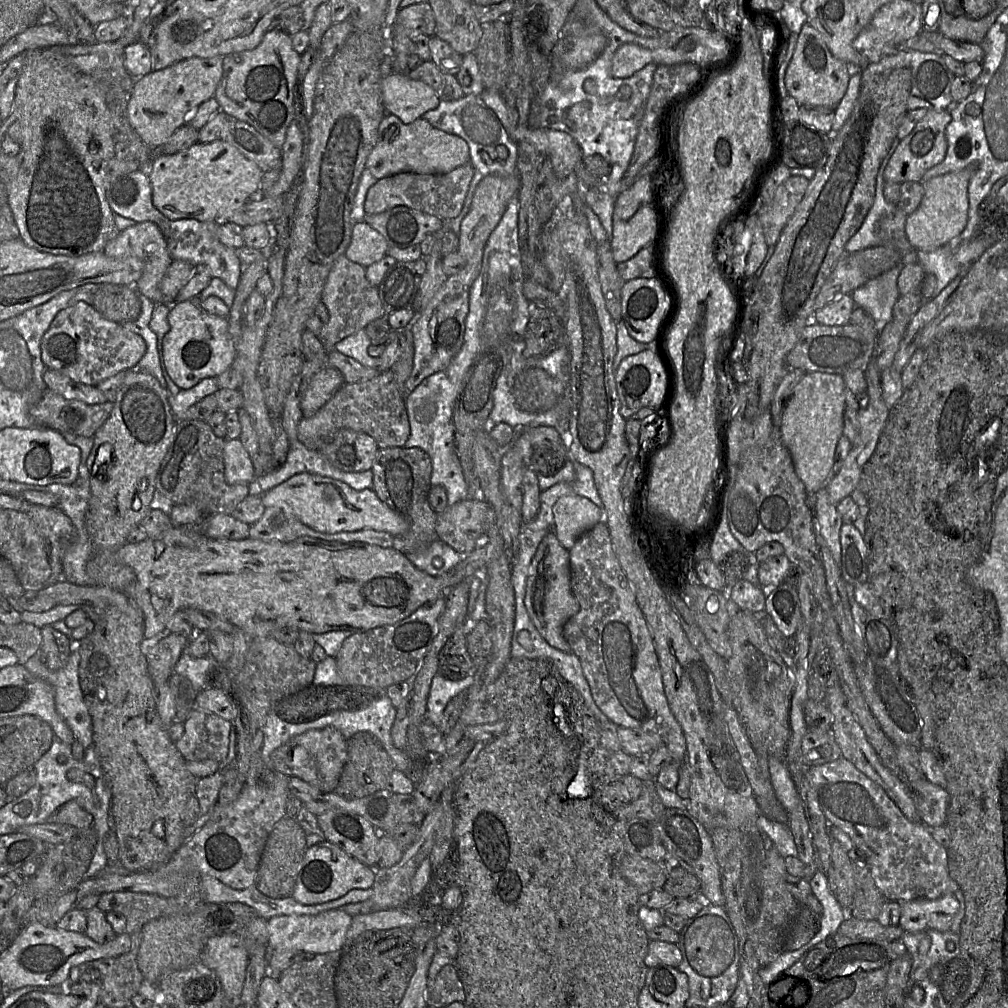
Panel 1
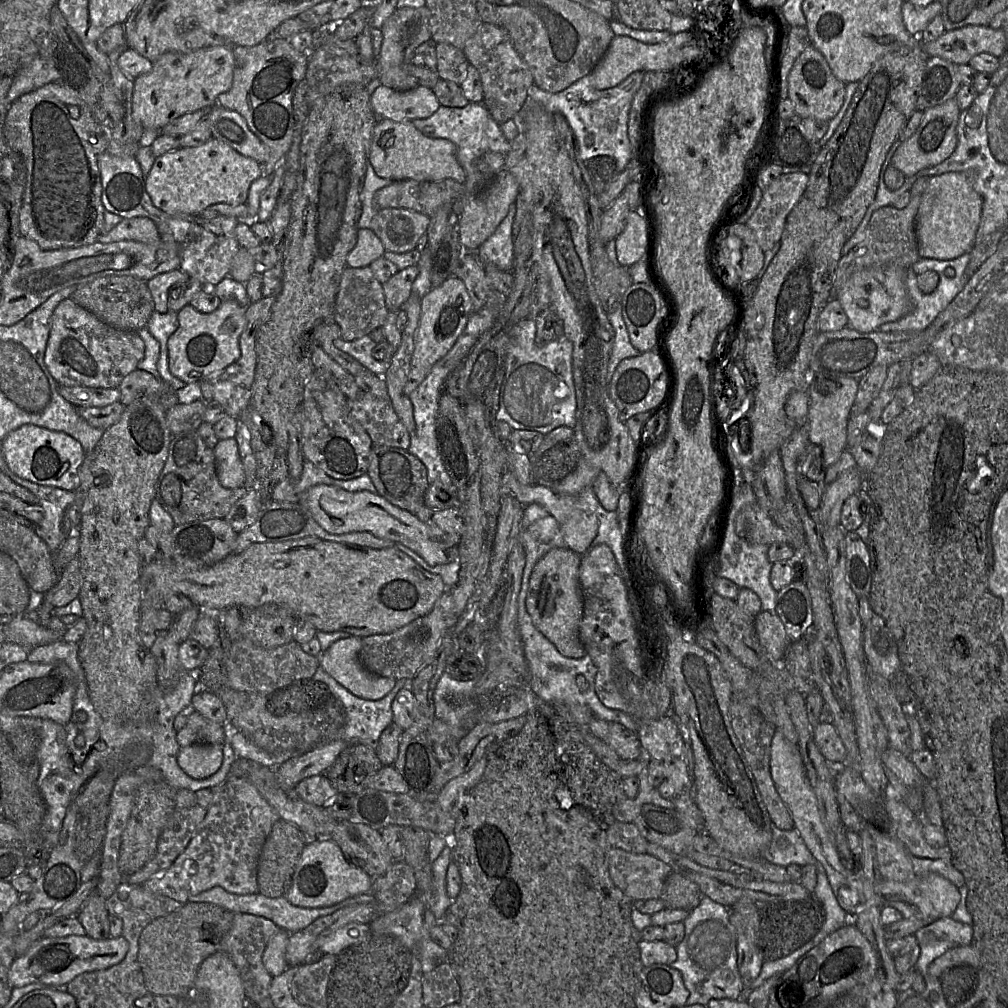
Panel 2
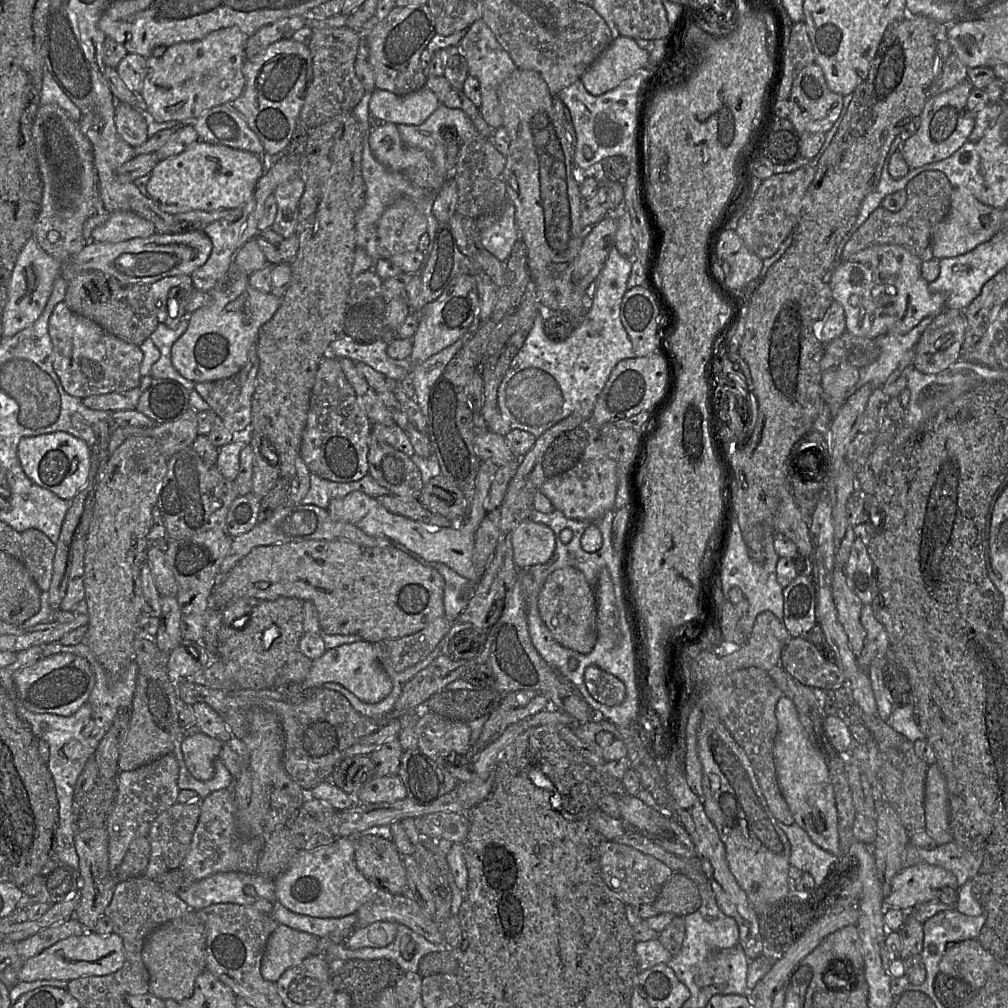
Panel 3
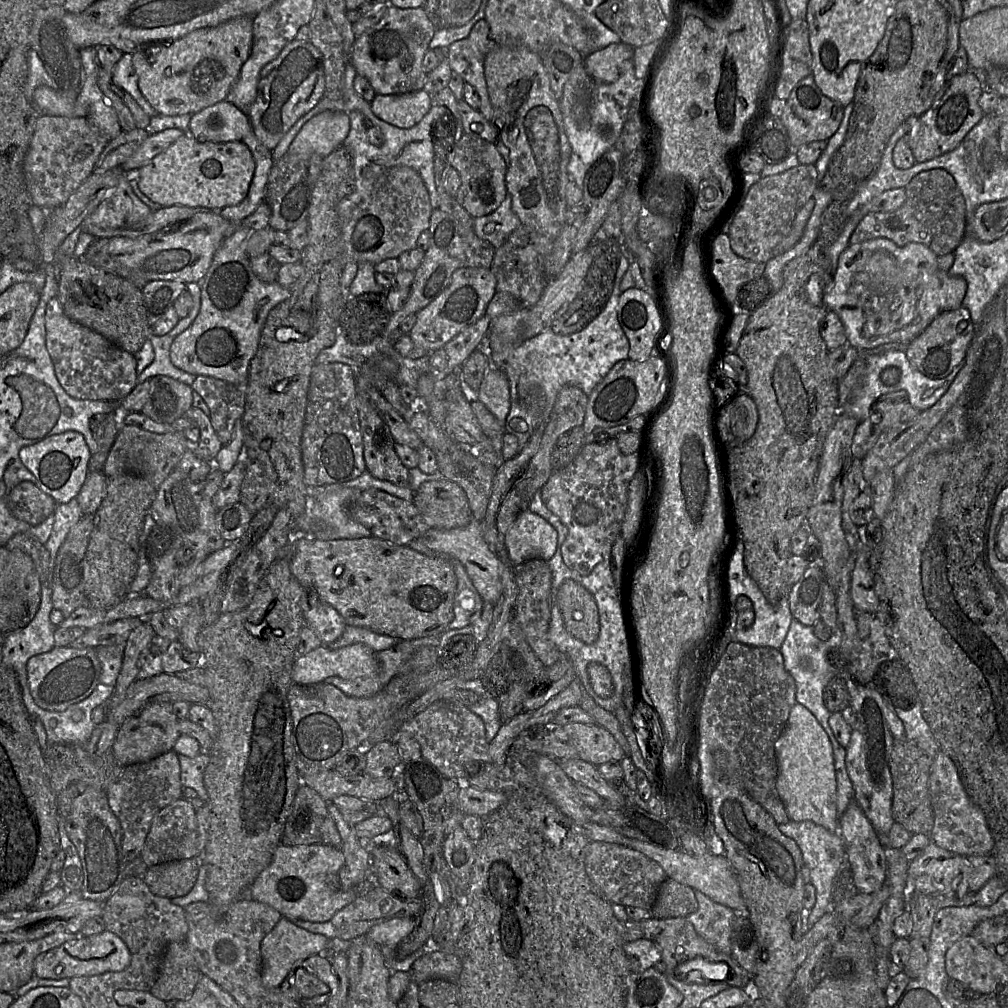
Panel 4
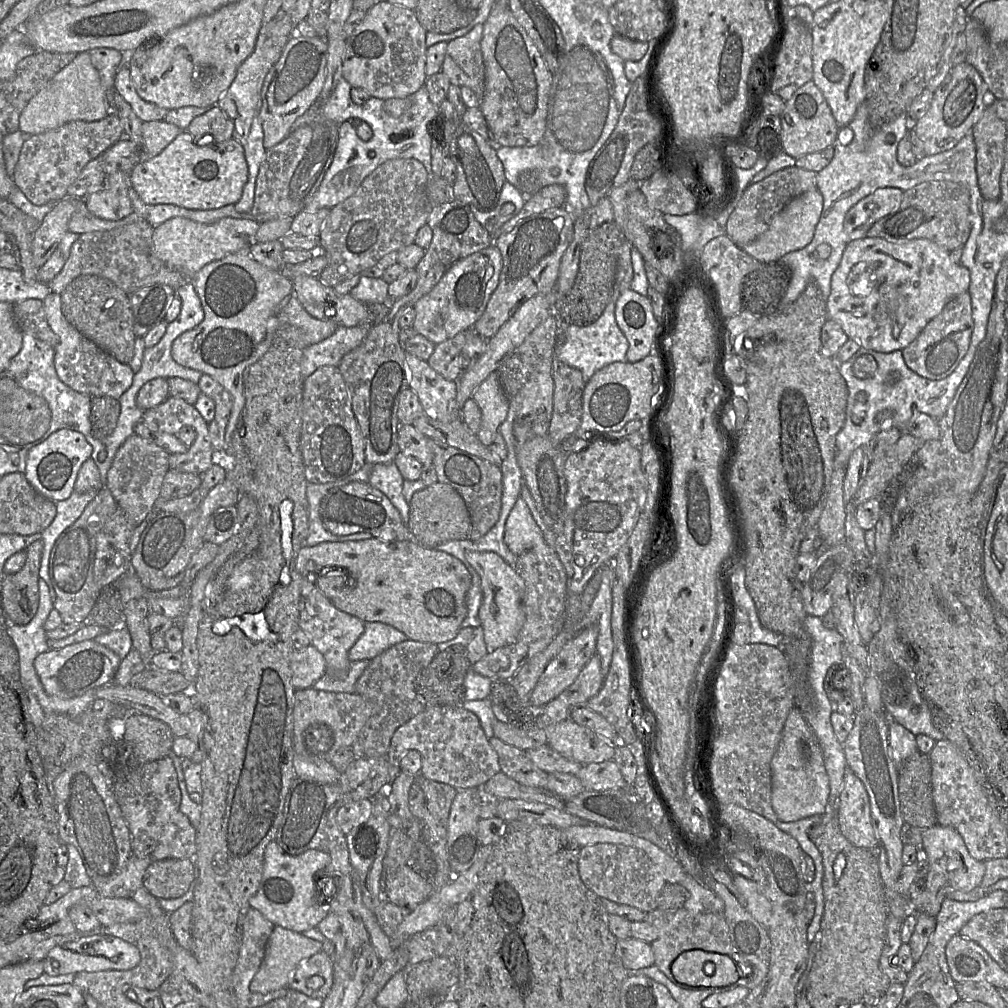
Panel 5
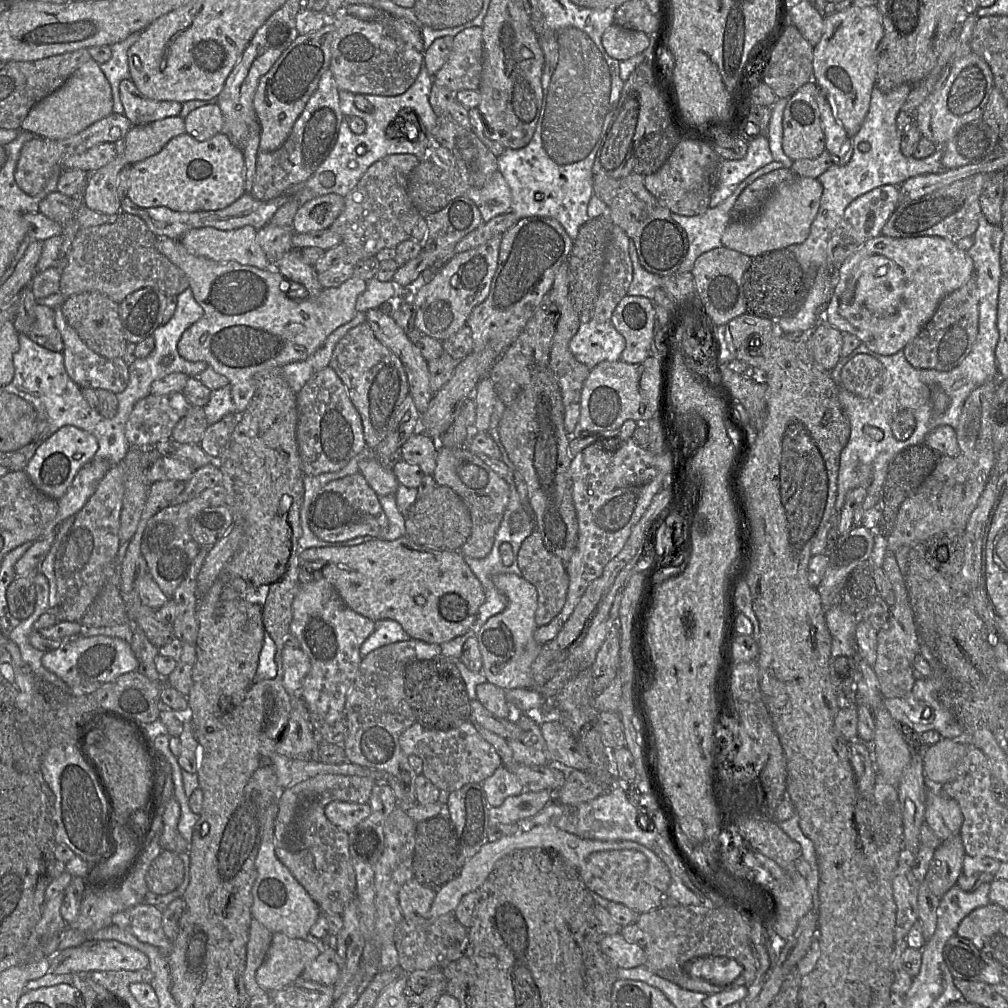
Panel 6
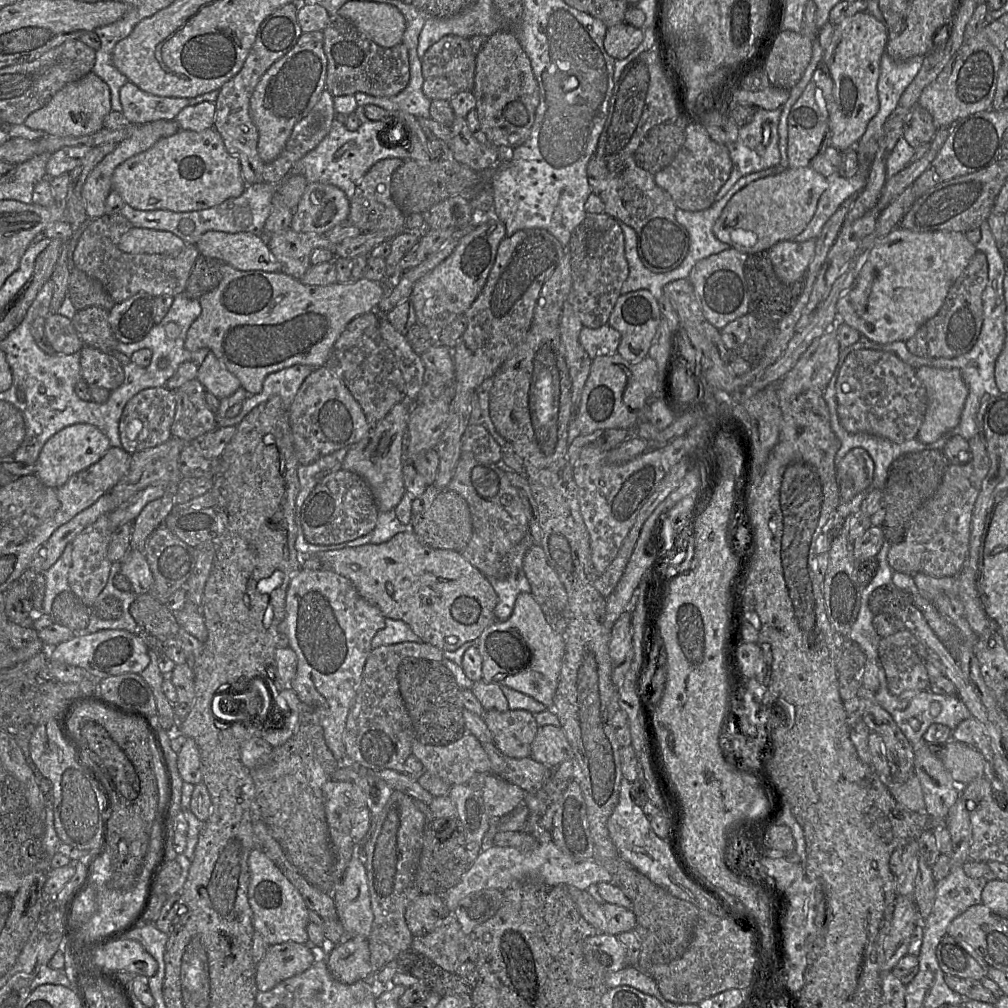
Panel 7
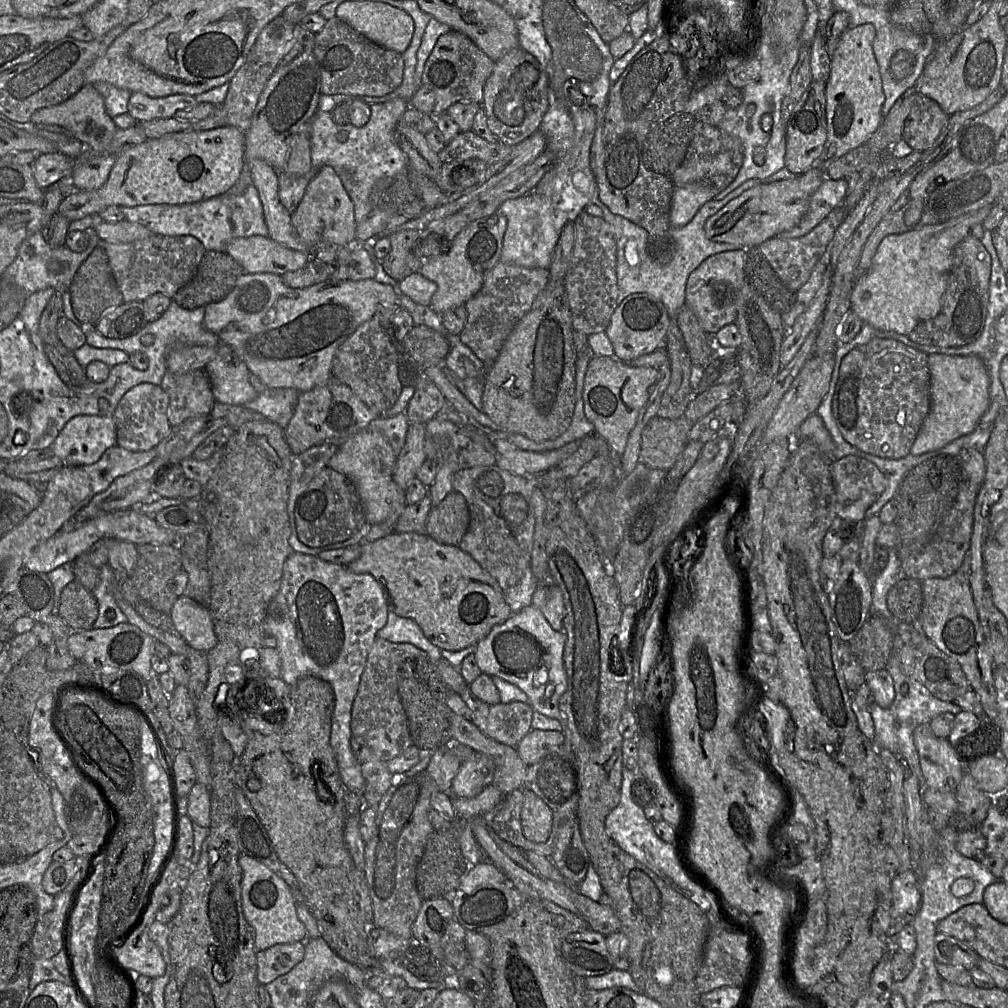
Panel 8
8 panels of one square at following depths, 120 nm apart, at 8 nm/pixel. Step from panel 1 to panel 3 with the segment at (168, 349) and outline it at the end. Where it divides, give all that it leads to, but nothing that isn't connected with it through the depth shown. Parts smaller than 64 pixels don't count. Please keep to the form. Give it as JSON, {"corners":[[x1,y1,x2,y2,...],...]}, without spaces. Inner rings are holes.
{"corners":[[232,262,224,276,209,290,211,301,189,315,189,324,171,347,171,362,186,379,195,383,218,380,236,374,246,363,248,349,257,343,258,332,277,311,281,298,263,293,250,285,249,275,244,274]]}

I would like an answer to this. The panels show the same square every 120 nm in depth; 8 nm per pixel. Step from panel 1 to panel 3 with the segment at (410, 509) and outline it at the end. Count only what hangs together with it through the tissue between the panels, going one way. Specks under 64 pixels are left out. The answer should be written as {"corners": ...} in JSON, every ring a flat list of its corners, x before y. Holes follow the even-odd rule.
{"corners":[[371,433,367,460,368,475,392,496,418,499,424,483,410,457]]}

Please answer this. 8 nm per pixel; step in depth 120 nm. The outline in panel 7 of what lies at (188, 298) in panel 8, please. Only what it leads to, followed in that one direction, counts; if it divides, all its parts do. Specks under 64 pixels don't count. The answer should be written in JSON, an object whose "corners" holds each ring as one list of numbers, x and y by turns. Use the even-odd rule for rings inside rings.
{"corners":[[200,255,182,294,188,298,199,300,200,297,214,290,222,279,221,266,222,262,218,259]]}

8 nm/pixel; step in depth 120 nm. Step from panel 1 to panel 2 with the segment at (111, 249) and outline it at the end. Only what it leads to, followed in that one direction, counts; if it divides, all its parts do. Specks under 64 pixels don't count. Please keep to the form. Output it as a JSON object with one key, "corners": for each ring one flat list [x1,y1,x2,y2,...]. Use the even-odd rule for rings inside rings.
{"corners":[[147,217,123,218,112,230,101,234,97,242,109,244,123,240,130,240,157,245,161,237,155,223]]}

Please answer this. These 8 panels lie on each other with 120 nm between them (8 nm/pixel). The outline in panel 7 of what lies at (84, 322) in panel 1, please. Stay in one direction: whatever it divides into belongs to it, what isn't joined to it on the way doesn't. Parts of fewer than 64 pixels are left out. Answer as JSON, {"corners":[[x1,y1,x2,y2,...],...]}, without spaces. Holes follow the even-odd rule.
{"corners":[[84,345,79,355,81,378,88,384,105,388,110,392,122,384,123,365,111,353]]}

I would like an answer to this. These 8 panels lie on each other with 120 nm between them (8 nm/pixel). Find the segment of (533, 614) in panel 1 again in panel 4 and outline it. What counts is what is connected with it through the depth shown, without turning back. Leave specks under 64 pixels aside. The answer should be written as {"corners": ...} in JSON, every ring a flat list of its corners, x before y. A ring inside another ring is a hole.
{"corners":[[568,579,555,594,566,630,585,644,593,644,599,635,599,614,592,594,580,583]]}

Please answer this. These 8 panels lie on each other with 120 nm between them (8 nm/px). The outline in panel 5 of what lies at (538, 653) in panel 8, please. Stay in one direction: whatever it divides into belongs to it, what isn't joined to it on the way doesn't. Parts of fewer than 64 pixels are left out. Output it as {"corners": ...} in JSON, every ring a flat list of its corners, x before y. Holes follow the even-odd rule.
{"corners":[[466,551,465,557,481,579,483,597,479,608,479,618,487,651,492,652,518,642,517,637,525,622,525,613,522,608,522,597,525,591,523,579,511,565,494,552]]}

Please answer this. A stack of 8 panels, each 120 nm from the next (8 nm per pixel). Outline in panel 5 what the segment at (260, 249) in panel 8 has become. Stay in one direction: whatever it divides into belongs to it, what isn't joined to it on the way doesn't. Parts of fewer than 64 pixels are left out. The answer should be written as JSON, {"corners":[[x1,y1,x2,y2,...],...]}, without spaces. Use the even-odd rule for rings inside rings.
{"corners":[[175,217,154,227,151,249,168,267,181,272,189,281,205,265,237,253,255,242,260,222,255,219,223,218,213,224]]}

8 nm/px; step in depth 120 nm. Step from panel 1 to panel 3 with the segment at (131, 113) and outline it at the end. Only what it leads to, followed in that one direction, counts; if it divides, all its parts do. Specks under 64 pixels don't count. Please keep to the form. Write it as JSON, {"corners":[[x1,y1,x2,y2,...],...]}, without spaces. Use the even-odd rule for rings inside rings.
{"corners":[[228,27,213,31,200,40,156,47,152,55,146,58,148,73,138,95,145,114,156,122,192,122,210,108,231,104,241,95,246,83,243,63,247,39,248,36,238,27]]}

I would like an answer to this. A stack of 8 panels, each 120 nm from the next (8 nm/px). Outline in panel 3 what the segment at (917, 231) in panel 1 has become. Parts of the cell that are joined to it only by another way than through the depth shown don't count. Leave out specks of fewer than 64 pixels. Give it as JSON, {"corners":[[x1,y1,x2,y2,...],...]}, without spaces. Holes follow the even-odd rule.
{"corners":[[954,188,947,216,932,230,933,258,940,260,959,256,991,240,1003,227,1003,214,1003,209,985,205,966,190]]}

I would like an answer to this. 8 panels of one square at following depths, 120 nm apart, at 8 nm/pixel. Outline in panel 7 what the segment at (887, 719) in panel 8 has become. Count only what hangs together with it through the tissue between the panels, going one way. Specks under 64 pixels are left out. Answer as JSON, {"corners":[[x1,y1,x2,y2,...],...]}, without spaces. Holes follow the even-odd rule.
{"corners":[[882,664,879,672,879,681,880,687,875,694,876,702,891,715,913,747,923,740,923,735,930,725,943,724,954,730,962,721,972,717,958,695,938,695,930,690,908,690,898,696,892,695,887,687,886,675]]}

